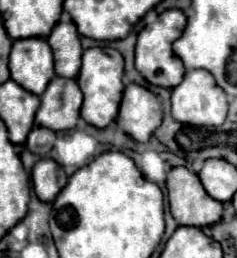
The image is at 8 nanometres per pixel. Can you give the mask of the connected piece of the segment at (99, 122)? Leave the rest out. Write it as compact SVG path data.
M92 47L92 49L84 51L82 69L80 69L80 75L78 75L78 85L84 93L84 103L82 103L82 109L80 109L80 117L86 123L90 123L98 129L104 129L116 119L120 99L122 99L122 91L124 91L122 77L124 77L124 59L116 49L112 49L112 47L104 47L104 49L102 47Z

